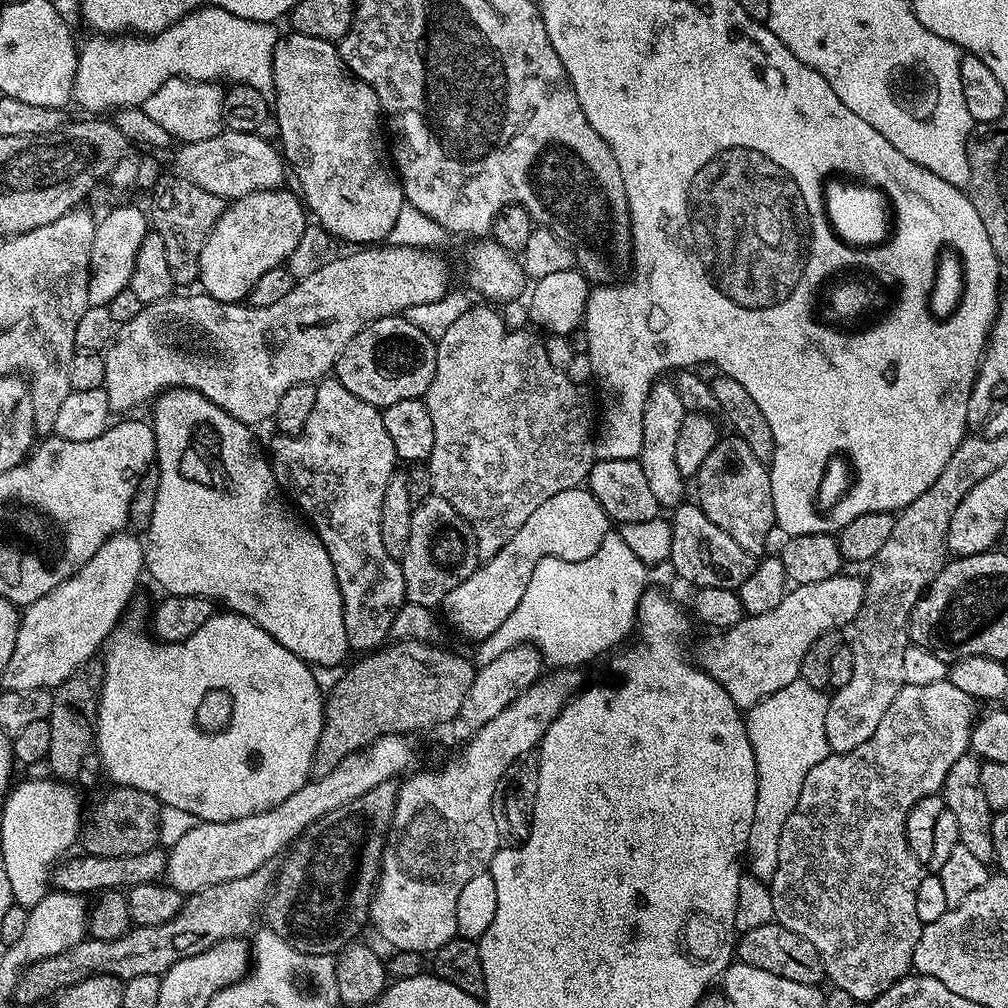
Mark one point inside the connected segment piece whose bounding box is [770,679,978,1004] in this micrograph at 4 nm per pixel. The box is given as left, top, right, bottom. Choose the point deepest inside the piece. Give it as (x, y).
(847, 881)

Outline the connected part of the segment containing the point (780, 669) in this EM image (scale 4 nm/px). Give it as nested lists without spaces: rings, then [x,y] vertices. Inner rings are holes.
[[[841,574],[834,578],[825,578],[823,582],[806,582],[805,584],[797,584],[789,587],[788,593],[782,598],[782,602],[778,602],[778,606],[774,610],[770,610],[767,614],[758,614],[757,616],[745,615],[742,622],[738,622],[738,626],[730,626],[729,628],[717,631],[715,634],[708,634],[708,637],[700,644],[696,656],[694,652],[695,663],[700,667],[705,676],[712,679],[712,683],[720,685],[722,691],[728,695],[729,700],[736,703],[737,709],[747,710],[754,707],[758,702],[762,702],[762,698],[766,698],[770,694],[774,694],[774,690],[782,690],[782,686],[790,686],[790,682],[800,679],[800,671],[802,670],[802,658],[806,658],[806,650],[810,650],[810,646],[814,646],[814,642],[818,638],[822,638],[822,634],[827,632],[835,632],[837,630],[846,629],[855,621],[859,608],[863,604],[865,581],[860,580],[856,576],[847,576]]]

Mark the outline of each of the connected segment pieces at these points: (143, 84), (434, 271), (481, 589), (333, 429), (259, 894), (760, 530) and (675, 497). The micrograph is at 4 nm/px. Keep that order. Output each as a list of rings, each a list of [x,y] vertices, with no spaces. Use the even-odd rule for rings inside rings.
[[[197,8],[195,12],[186,14],[178,22],[174,22],[165,32],[157,32],[155,36],[141,38],[136,34],[96,34],[91,38],[92,41],[88,45],[81,47],[78,52],[78,59],[76,61],[76,81],[73,84],[73,92],[71,99],[74,104],[80,108],[85,108],[85,113],[88,114],[104,114],[107,108],[111,110],[119,110],[122,108],[135,108],[143,105],[146,98],[150,98],[150,94],[154,94],[154,90],[158,90],[158,86],[162,86],[162,82],[166,82],[175,76],[185,76],[187,80],[206,80],[209,82],[235,82],[238,84],[249,84],[254,86],[254,90],[258,90],[258,94],[272,98],[275,97],[276,91],[274,90],[274,78],[272,77],[272,55],[274,54],[274,46],[278,39],[278,31],[276,32],[277,25],[275,23],[263,24],[262,22],[254,22],[246,18],[238,18],[238,14],[230,14],[221,8]]]
[[[360,246],[349,256],[337,255],[322,270],[297,282],[294,290],[274,302],[274,306],[250,308],[244,302],[227,304],[207,294],[199,295],[167,296],[165,300],[146,304],[137,317],[119,325],[112,343],[103,353],[106,366],[103,389],[110,398],[113,413],[131,413],[128,412],[131,408],[155,401],[161,392],[170,388],[189,388],[210,398],[214,406],[226,410],[238,422],[257,426],[263,420],[271,421],[278,410],[278,398],[290,386],[311,384],[327,377],[354,334],[370,326],[370,322],[445,299],[449,295],[448,264],[436,250],[424,246]]]
[[[587,487],[561,490],[546,498],[526,523],[520,527],[494,554],[494,558],[483,561],[466,582],[458,582],[450,594],[446,594],[442,611],[443,619],[464,640],[479,642],[490,638],[510,614],[514,614],[518,602],[522,602],[522,594],[526,590],[524,585],[530,582],[530,574],[534,574],[534,566],[542,562],[542,558],[558,558],[566,562],[578,562],[593,556],[600,548],[602,542],[611,533],[612,521],[603,510],[598,498],[588,491]]]
[[[324,378],[316,384],[314,410],[310,410],[306,426],[295,434],[277,437],[270,451],[272,473],[290,500],[292,495],[291,503],[303,513],[312,531],[326,546],[326,554],[330,554],[334,578],[342,594],[349,649],[356,654],[377,651],[392,636],[394,618],[406,603],[401,561],[390,558],[382,543],[382,494],[386,494],[386,486],[398,468],[394,442],[390,442],[390,434],[386,434],[383,411],[370,402],[362,402],[358,394],[350,394],[340,380]]]
[[[265,866],[254,870],[254,874],[230,878],[230,882],[218,882],[214,886],[206,886],[191,893],[178,910],[178,914],[170,918],[170,922],[141,928],[133,926],[125,936],[113,940],[86,938],[70,946],[70,950],[54,954],[54,958],[34,962],[20,975],[14,993],[15,1003],[36,1004],[47,996],[55,997],[71,984],[82,982],[87,976],[97,974],[116,976],[121,982],[138,978],[142,974],[161,977],[166,970],[170,970],[170,966],[174,966],[174,962],[182,962],[182,958],[194,958],[194,954],[202,954],[204,950],[232,942],[224,940],[244,936],[248,931],[251,933],[252,923],[261,915],[273,883],[273,869]]]
[[[728,434],[725,440],[724,437],[717,439],[714,450],[706,454],[706,462],[702,462],[696,472],[694,483],[695,503],[700,505],[706,518],[710,518],[718,530],[726,530],[742,550],[759,557],[768,544],[768,535],[776,528],[776,515],[768,468],[754,455],[754,450],[735,434]]]
[[[657,382],[652,385],[646,398],[646,406],[642,414],[642,450],[638,457],[642,466],[642,474],[646,474],[646,483],[654,493],[657,505],[661,509],[671,510],[685,503],[684,484],[686,477],[678,470],[678,462],[674,462],[674,446],[678,443],[678,429],[686,415],[682,406],[682,398],[678,398],[675,383]]]

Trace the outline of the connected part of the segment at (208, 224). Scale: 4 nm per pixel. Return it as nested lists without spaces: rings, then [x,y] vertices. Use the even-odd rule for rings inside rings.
[[[161,174],[158,182],[150,190],[152,196],[150,228],[166,245],[166,263],[170,266],[173,285],[195,285],[200,278],[202,246],[206,246],[208,233],[214,230],[218,218],[224,213],[226,202],[218,194],[210,194],[210,190],[202,190],[202,186],[194,186],[194,182],[190,182],[182,175],[171,175]],[[179,192],[184,192],[184,200],[176,197]],[[191,232],[197,232],[196,240],[188,237]]]

